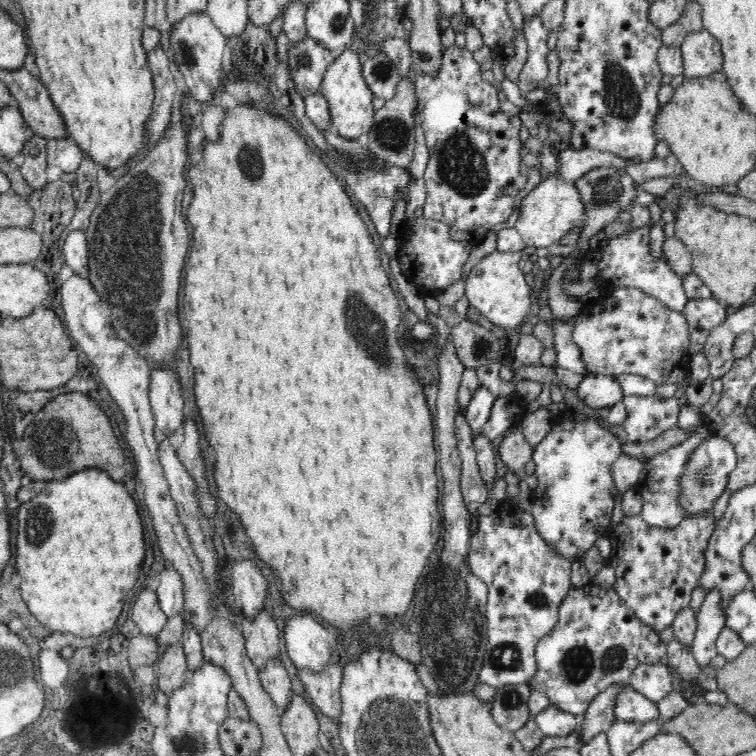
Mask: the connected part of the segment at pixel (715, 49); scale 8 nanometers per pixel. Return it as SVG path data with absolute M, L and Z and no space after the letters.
M711 32L687 33L680 50L684 59L685 78L703 77L722 71L722 48L720 41Z

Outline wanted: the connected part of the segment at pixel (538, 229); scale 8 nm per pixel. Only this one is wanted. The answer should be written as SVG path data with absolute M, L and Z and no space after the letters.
M557 171L556 174L548 175L546 179L541 180L521 200L515 229L526 245L548 248L550 244L558 243L568 235L572 228L580 223L584 213L584 203L575 183L562 178Z

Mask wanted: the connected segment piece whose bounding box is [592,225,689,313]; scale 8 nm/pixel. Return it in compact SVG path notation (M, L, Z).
M648 225L618 235L614 240L608 240L608 246L600 252L600 260L592 262L596 263L598 268L596 279L607 285L609 289L636 288L646 295L656 297L674 311L680 311L681 313L688 302L689 298L684 292L682 278L670 268L664 256L654 258L654 255L650 253Z

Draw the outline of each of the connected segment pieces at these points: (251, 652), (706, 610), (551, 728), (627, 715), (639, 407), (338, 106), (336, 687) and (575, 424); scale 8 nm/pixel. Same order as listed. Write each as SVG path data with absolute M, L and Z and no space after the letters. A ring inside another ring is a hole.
M262 608L262 612L256 614L256 620L248 620L240 614L245 638L245 649L254 666L260 671L266 668L270 660L280 659L280 630L276 622L272 620L270 613Z
M716 587L709 590L696 614L697 630L691 652L700 667L710 664L712 659L719 656L716 641L725 628L725 613L720 609L720 602L722 602L720 589Z
M550 705L534 716L543 736L564 737L572 734L581 721L581 717L560 710L555 705Z
M630 686L615 698L613 711L615 718L621 721L659 720L657 703L648 700Z
M653 395L650 397L624 396L627 420L624 430L632 442L648 442L663 432L674 428L678 423L682 396L667 400Z
M347 48L336 53L332 64L328 65L321 82L320 91L327 100L332 127L348 140L356 140L362 134L369 134L373 127L375 111L372 107L373 92L366 84L362 72L362 61L355 52Z
M340 658L330 662L326 670L314 674L311 670L298 670L304 690L310 698L310 705L316 712L322 712L328 718L338 721L342 714L342 701L340 700L340 684L342 684L342 666Z
M568 408L567 410L566 418L554 424L548 436L534 448L532 460L539 484L534 493L538 497L531 504L528 512L535 516L536 529L544 539L548 540L548 543L552 544L556 553L574 562L592 548L598 538L608 534L615 498L619 494L613 481L613 464L623 452L620 440L598 420L584 418L572 414L572 410Z

